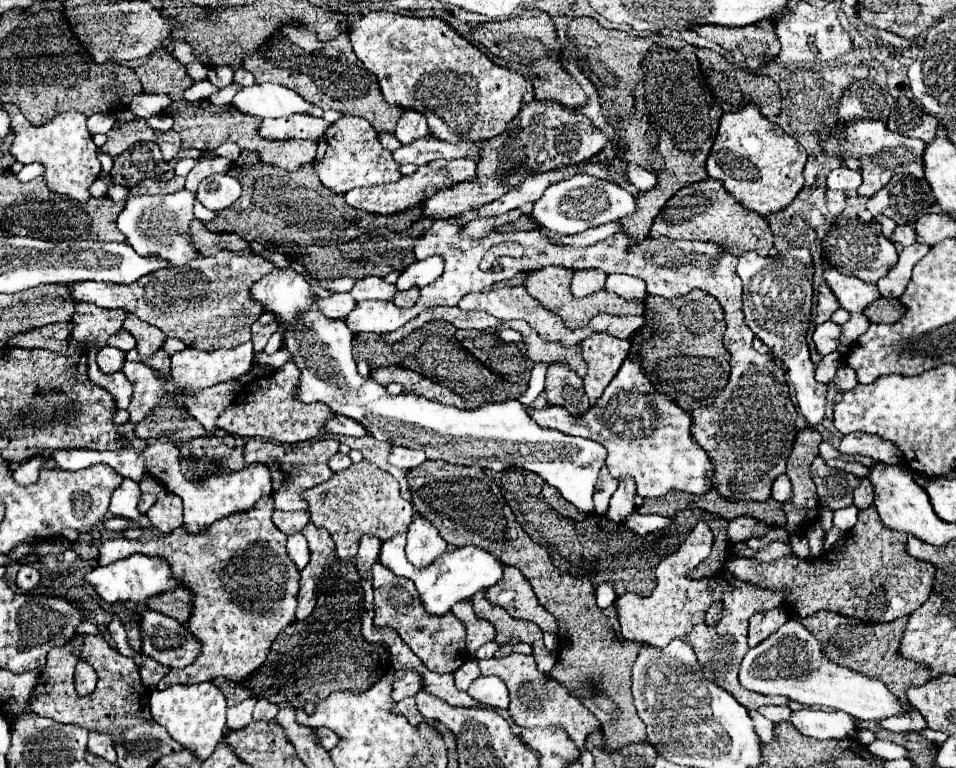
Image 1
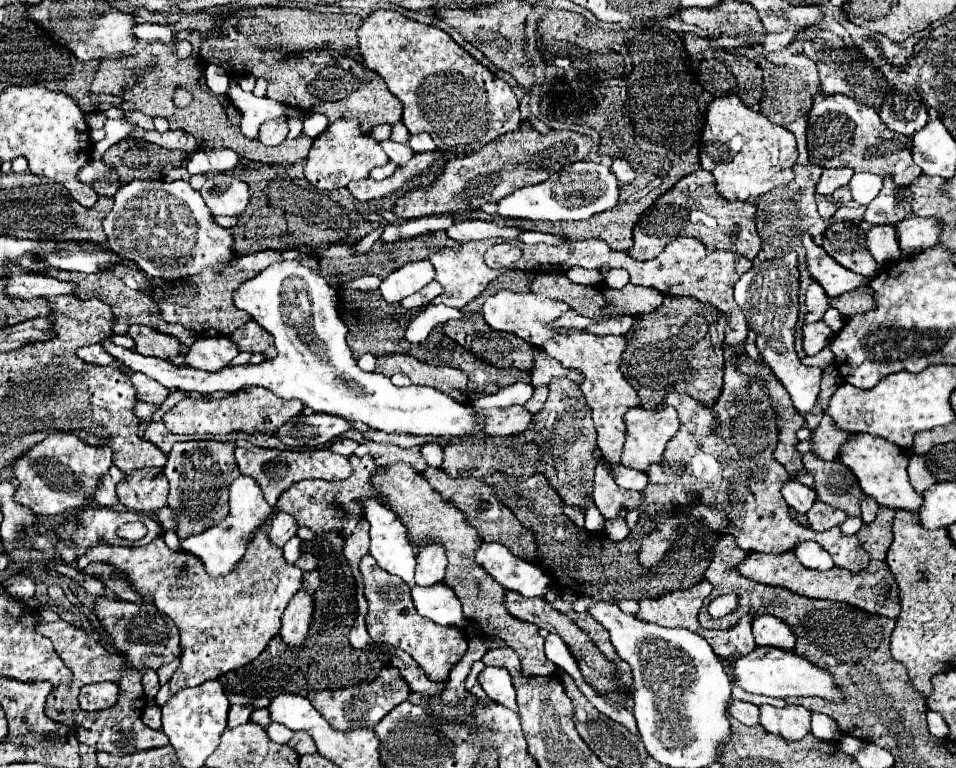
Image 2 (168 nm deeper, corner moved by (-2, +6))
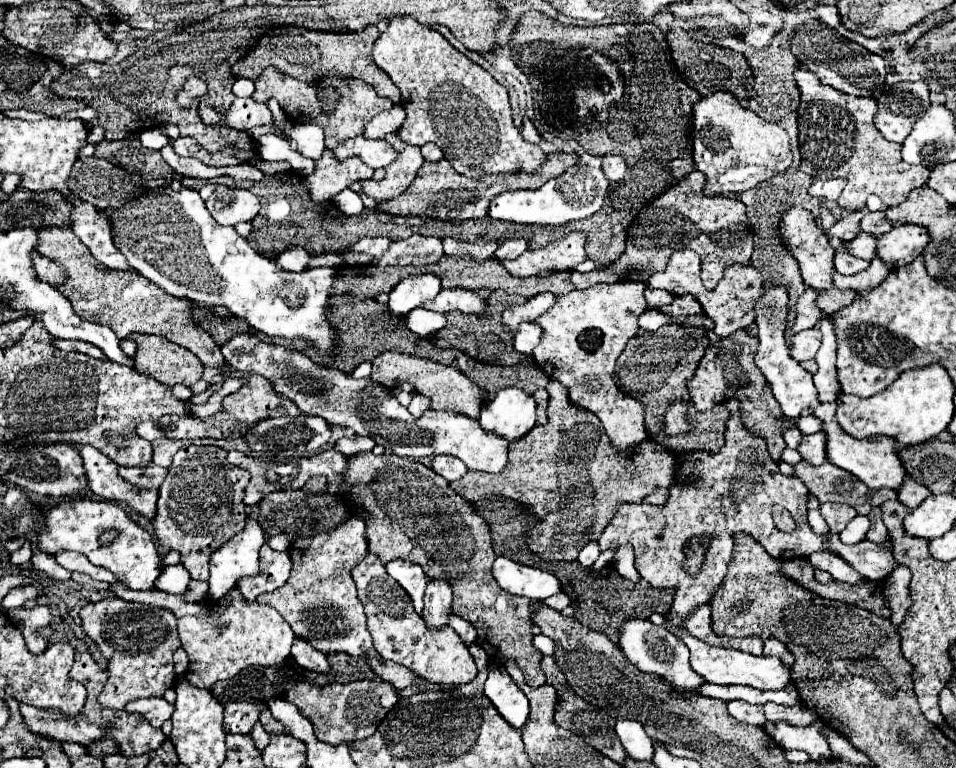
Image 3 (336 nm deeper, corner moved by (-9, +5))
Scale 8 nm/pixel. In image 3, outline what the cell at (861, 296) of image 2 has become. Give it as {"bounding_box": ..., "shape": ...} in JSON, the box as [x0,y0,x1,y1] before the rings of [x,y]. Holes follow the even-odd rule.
{"bounding_box":[816,288,858,316],"shape":[[[830,288],[830,290],[822,290],[822,292],[818,292],[818,300],[816,300],[816,304],[818,304],[818,308],[820,308],[826,316],[830,316],[830,314],[838,312],[840,308],[844,308],[846,304],[854,302],[856,296],[858,296],[856,290]]]}

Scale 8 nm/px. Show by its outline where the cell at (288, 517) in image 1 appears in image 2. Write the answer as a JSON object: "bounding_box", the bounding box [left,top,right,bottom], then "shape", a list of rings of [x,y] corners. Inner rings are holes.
{"bounding_box":[267,513,297,547],"shape":[[[275,513],[273,515],[273,523],[267,531],[267,537],[269,541],[275,545],[275,547],[283,547],[291,537],[297,535],[297,523],[293,521],[291,515],[287,513]]]}

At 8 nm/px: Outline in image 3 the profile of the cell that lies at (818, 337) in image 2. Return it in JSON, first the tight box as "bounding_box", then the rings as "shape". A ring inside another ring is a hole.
{"bounding_box":[790,328,822,362],"shape":[[[810,328],[810,330],[802,330],[792,338],[792,346],[790,346],[790,354],[792,358],[796,358],[798,362],[802,360],[812,360],[814,354],[818,352],[822,342],[822,334],[818,328]]]}

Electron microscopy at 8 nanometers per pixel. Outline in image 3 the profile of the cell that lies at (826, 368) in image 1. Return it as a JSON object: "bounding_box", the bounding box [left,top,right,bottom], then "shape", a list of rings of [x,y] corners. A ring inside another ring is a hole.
{"bounding_box":[814,402,906,492],"shape":[[[826,402],[826,404],[816,406],[814,416],[818,416],[824,422],[822,430],[828,434],[828,444],[826,444],[828,462],[852,472],[866,486],[870,486],[870,490],[890,488],[898,492],[902,488],[904,478],[906,478],[906,468],[902,466],[902,460],[898,458],[898,450],[900,450],[898,442],[886,436],[874,436],[874,438],[864,438],[864,440],[856,440],[848,436],[836,422],[836,402]]]}

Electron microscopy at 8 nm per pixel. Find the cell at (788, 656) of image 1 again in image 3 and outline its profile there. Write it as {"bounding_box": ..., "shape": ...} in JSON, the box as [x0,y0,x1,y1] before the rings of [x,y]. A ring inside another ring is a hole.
{"bounding_box":[684,638,794,690],"shape":[[[688,638],[684,642],[690,648],[690,664],[692,668],[710,684],[744,684],[758,690],[784,690],[788,684],[794,684],[792,668],[786,666],[780,658],[774,656],[754,656],[730,648],[714,648],[710,644],[698,642],[696,638]]]}

